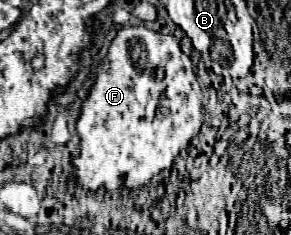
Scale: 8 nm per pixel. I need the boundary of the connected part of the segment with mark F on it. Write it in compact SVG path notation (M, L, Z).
M129 26L129 28L121 28L121 30L117 32L115 40L113 40L111 46L109 46L107 60L109 60L109 68L97 72L97 82L95 82L93 90L89 92L87 100L83 102L81 118L77 120L77 134L81 136L81 154L73 160L73 164L77 166L75 180L77 180L77 184L81 184L83 188L89 188L89 190L99 190L99 188L115 190L115 188L119 188L119 186L139 188L139 186L149 184L149 180L151 180L157 172L161 172L161 170L165 170L165 168L171 168L171 166L173 166L173 160L177 158L177 154L179 154L183 148L187 148L189 140L199 132L201 122L203 122L201 88L199 88L197 76L195 76L195 72L193 72L193 64L191 64L189 56L181 52L177 38L175 38L175 36L165 36L165 34L153 32L153 30L145 28L145 26Z

